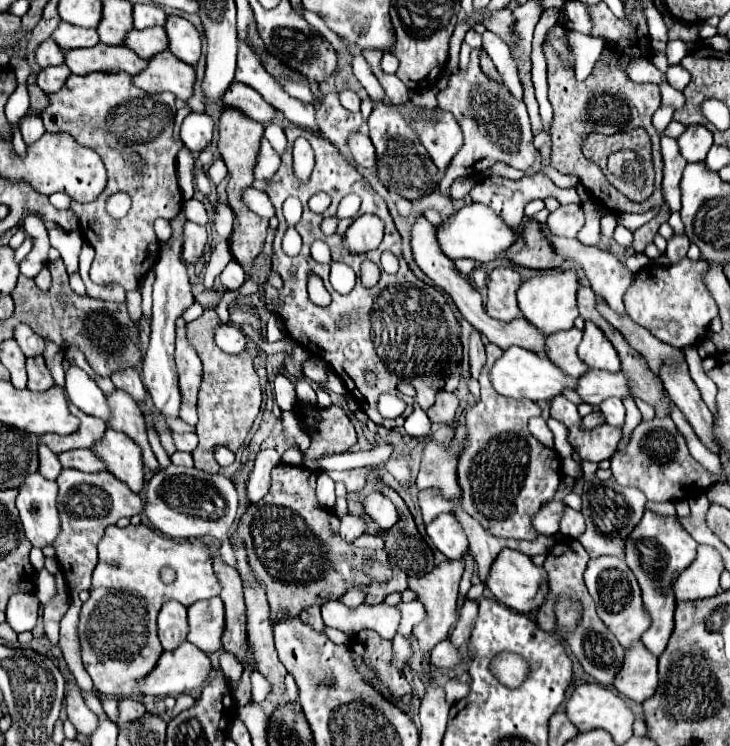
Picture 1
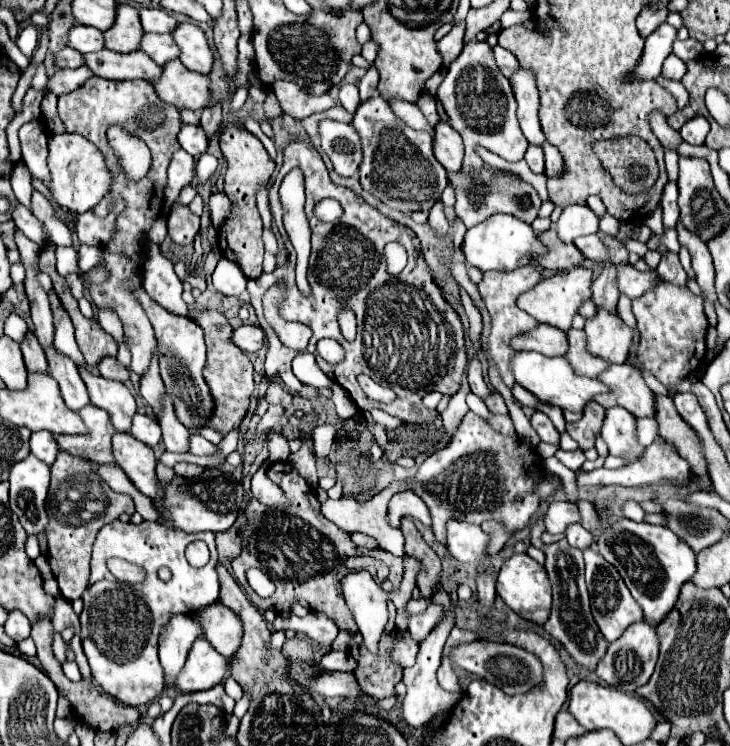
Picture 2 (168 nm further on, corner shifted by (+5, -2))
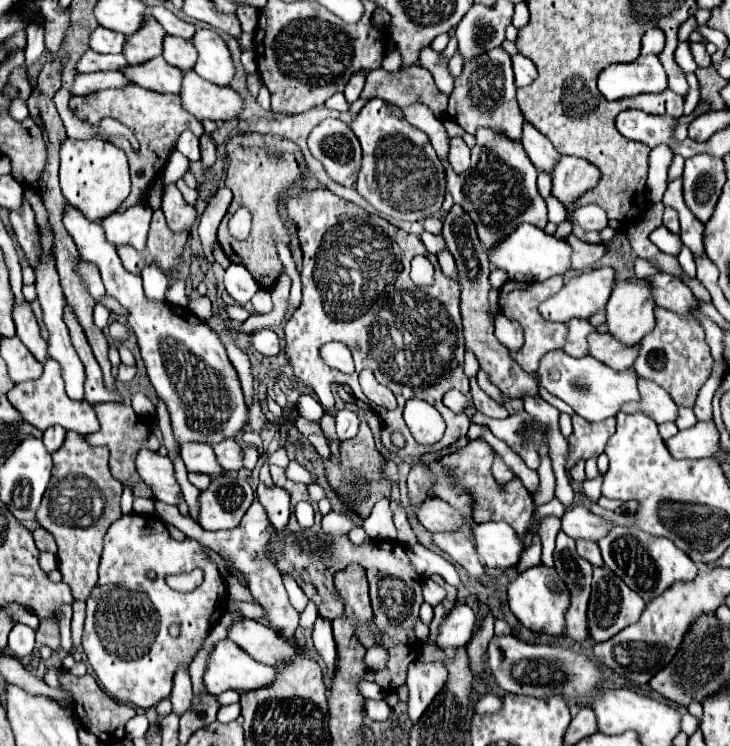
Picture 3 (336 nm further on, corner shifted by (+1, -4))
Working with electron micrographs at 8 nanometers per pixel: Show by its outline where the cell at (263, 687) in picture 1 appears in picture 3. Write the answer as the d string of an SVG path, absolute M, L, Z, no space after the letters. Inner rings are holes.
M367 698L365 700L365 714L371 718L371 720L379 720L379 722L385 722L389 718L389 706L385 700L371 700Z

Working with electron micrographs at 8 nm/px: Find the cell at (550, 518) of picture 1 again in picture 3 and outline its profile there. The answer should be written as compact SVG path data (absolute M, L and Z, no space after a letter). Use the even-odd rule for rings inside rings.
M573 504L561 518L561 530L571 538L585 538L585 540L601 540L613 528L611 522L595 516L585 506Z

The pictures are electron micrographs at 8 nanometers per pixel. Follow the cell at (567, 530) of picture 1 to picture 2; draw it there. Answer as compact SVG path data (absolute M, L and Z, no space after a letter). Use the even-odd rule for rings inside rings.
M571 524L571 526L567 528L565 536L567 536L569 544L575 546L575 548L579 548L579 550L585 550L585 548L591 548L591 546L593 546L593 534L587 532L587 530L585 530L583 526L579 526L579 524Z

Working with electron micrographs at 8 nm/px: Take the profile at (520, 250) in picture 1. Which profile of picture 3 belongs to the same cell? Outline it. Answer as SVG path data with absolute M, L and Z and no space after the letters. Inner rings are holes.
M569 234L565 240L569 242L569 246L573 250L573 254L571 254L571 268L579 270L579 272L591 268L607 252L607 248L603 244L587 244L587 242L579 240L573 234Z

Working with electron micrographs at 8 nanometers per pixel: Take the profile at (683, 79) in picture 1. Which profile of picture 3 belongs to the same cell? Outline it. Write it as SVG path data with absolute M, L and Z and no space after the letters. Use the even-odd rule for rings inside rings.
M681 42L681 44L677 46L677 50L675 50L675 62L679 64L679 68L681 68L685 74L697 70L697 64L695 64L695 60L693 60L693 56L691 56L691 50L689 50L689 42Z

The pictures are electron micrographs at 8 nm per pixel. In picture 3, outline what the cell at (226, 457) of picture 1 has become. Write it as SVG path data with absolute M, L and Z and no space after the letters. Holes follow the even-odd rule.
M254 447L243 449L243 466L246 469L253 470L259 460L259 453Z

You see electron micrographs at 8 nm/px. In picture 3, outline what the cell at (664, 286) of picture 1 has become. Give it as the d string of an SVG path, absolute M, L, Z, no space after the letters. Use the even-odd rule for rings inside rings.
M659 306L655 308L655 320L655 328L641 340L639 356L633 362L633 370L641 378L647 378L667 390L675 404L693 408L697 392L709 378L713 366L713 358L705 342L705 330L695 316L683 316Z

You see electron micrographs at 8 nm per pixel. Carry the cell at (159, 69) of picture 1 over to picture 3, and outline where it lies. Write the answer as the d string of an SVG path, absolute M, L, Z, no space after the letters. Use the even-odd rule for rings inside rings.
M193 70L183 72L179 96L181 106L197 120L207 118L213 122L225 122L237 118L243 110L243 100L235 90L203 80Z

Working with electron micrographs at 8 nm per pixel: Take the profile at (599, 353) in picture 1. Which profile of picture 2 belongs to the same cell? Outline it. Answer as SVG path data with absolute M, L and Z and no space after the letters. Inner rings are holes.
M597 308L597 314L585 324L589 350L609 360L611 364L623 364L633 346L633 328L629 328L619 314L605 308Z

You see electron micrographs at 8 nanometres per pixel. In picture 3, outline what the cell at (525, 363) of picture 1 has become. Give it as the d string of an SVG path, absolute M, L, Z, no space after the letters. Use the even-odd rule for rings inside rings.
M563 350L547 352L541 358L537 368L537 378L547 392L567 402L575 410L575 414L583 416L589 422L601 422L609 416L615 416L623 402L631 402L639 398L635 370L629 368L623 372L615 372L609 370L607 366L601 366L601 362L597 362L595 358L589 356L571 358Z

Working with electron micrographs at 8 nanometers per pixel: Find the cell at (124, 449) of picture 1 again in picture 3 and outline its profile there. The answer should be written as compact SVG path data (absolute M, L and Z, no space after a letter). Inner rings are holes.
M139 450L135 458L137 474L141 480L151 488L155 500L177 504L181 490L173 476L173 464L169 458L159 456L159 452L153 450Z

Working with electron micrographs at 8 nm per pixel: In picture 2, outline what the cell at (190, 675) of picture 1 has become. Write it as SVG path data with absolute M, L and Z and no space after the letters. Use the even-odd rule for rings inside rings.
M197 638L185 668L181 670L177 678L177 690L179 692L197 692L197 690L209 690L215 684L221 684L227 676L227 666L233 662L233 658L221 656L205 638Z

